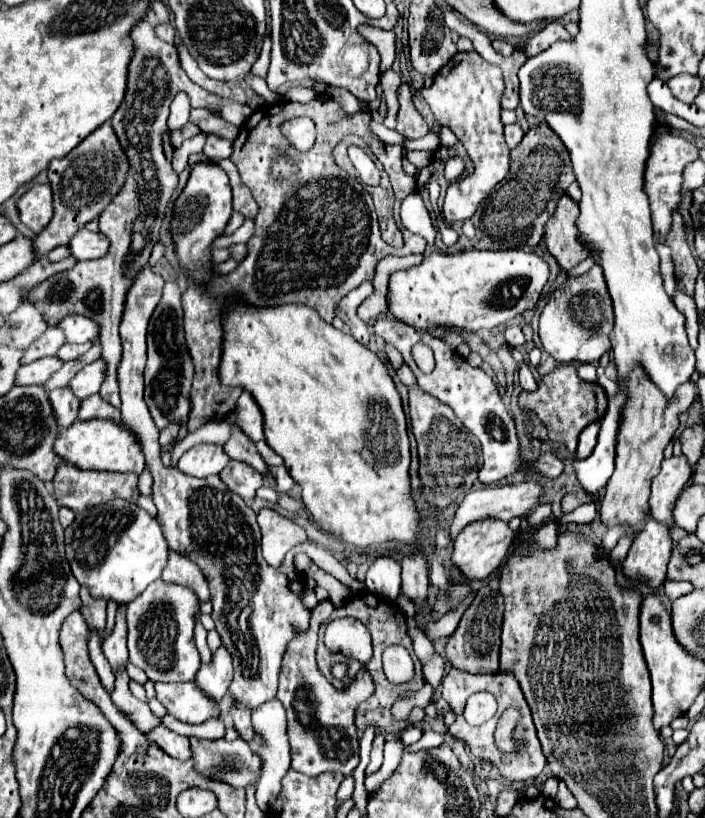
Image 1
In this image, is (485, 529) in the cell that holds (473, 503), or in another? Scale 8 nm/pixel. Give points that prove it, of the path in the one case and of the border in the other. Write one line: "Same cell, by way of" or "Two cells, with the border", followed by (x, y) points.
Two cells, with the border (454, 539), (468, 524), (478, 520), (496, 519), (508, 523)

